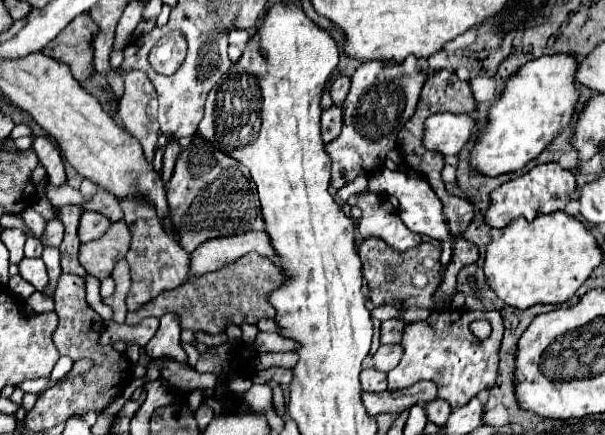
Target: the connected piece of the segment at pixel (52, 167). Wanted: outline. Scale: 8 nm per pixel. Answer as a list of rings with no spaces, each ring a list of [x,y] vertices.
[[[45,135],[33,137],[33,151],[39,157],[39,163],[47,169],[49,181],[53,185],[65,183],[65,167],[63,167],[63,155],[61,149]]]

